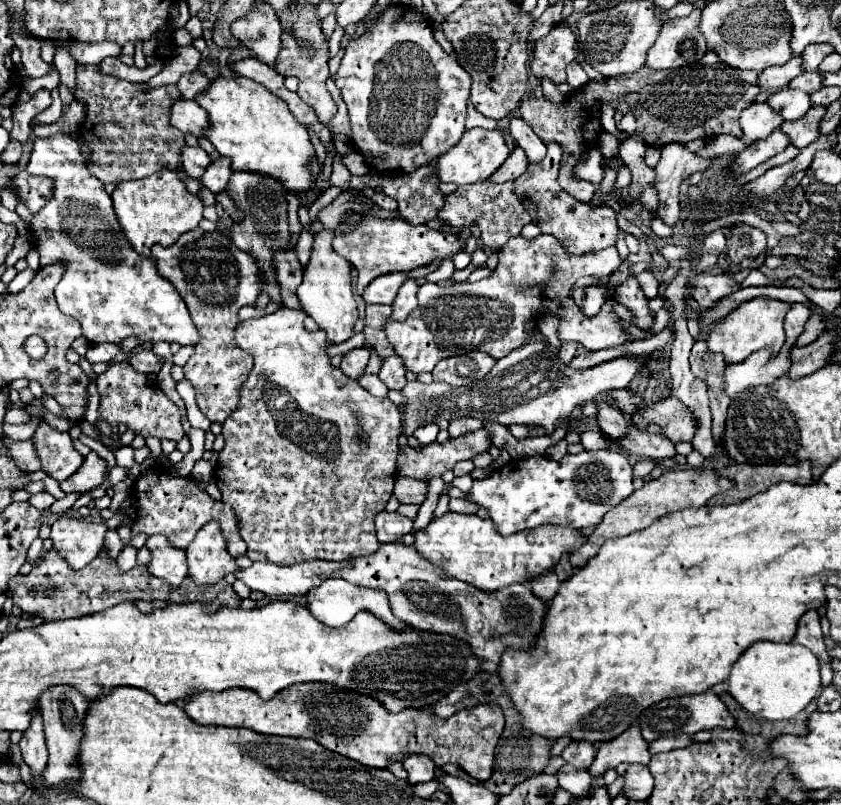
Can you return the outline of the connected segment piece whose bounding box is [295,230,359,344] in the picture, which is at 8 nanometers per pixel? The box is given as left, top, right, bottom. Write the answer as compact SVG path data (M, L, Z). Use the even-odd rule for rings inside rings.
M321 230L319 234L315 234L311 260L305 268L303 282L295 294L301 302L301 310L315 320L319 330L327 332L329 344L341 344L353 336L353 326L359 318L359 312L357 312L353 288L351 288L349 262L343 260L343 256L339 256L333 250L333 246L331 246L333 236L335 236L335 230Z

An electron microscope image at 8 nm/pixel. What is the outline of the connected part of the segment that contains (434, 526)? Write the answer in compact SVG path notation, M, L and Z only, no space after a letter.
M447 512L445 516L431 520L431 524L415 532L415 550L431 564L439 564L447 576L455 576L483 592L495 592L509 584L523 584L535 576L551 572L563 554L573 554L585 544L585 536L575 528L539 526L511 536L501 536L491 518L465 516Z

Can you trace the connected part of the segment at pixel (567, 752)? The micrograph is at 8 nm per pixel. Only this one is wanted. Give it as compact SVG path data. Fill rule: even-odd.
M571 742L565 750L563 750L563 758L565 762L573 764L573 766L579 766L579 768L589 768L591 762L595 760L595 754L597 754L597 748L591 744L591 742Z

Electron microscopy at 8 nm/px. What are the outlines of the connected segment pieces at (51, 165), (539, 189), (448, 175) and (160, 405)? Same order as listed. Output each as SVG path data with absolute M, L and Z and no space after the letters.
M57 134L53 138L35 138L35 148L27 164L27 172L43 174L53 180L51 200L37 214L33 214L31 240L33 246L39 250L41 266L57 262L65 264L61 282L55 286L55 300L65 314L73 316L81 324L83 336L91 344L99 342L121 344L129 336L135 336L139 344L155 344L163 340L169 344L175 342L179 346L185 346L199 340L199 334L195 332L195 324L191 324L191 316L187 312L187 306L183 304L183 298L163 276L159 276L155 258L139 256L131 248L129 240L125 238L117 222L111 196L105 192L105 184L87 172L85 158L75 138L65 134Z
M549 142L545 160L539 164L529 164L527 172L523 176L519 176L519 180L515 180L515 190L517 190L521 204L527 208L533 222L541 228L543 234L559 236L563 240L563 244L567 244L567 248L571 248L571 252L583 254L589 250L601 250L601 248L615 246L617 236L619 236L617 212L613 212L611 208L589 210L589 206L585 202L579 202L571 194L567 194L557 182L561 156L563 156L561 144Z
M473 128L465 130L459 144L455 144L449 152L437 158L439 178L441 182L453 182L453 184L473 184L487 180L509 156L509 148L503 140L503 134L499 130L485 130L485 128Z
M127 362L113 364L109 366L107 372L97 376L97 390L101 396L99 420L97 420L97 428L101 430L101 434L111 436L119 426L125 426L135 430L137 436L143 438L155 436L179 442L185 436L179 408L155 384L147 384L145 374L135 372Z

